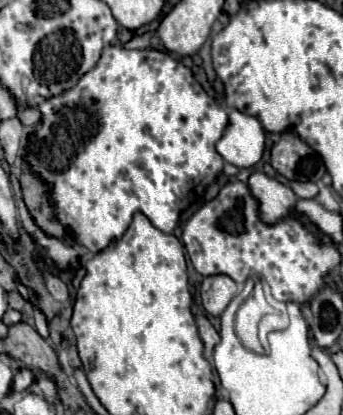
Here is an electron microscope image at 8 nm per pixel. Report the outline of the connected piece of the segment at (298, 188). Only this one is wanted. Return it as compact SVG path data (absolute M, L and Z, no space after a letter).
M291 182L291 188L299 198L315 198L319 194L317 184L313 182Z

